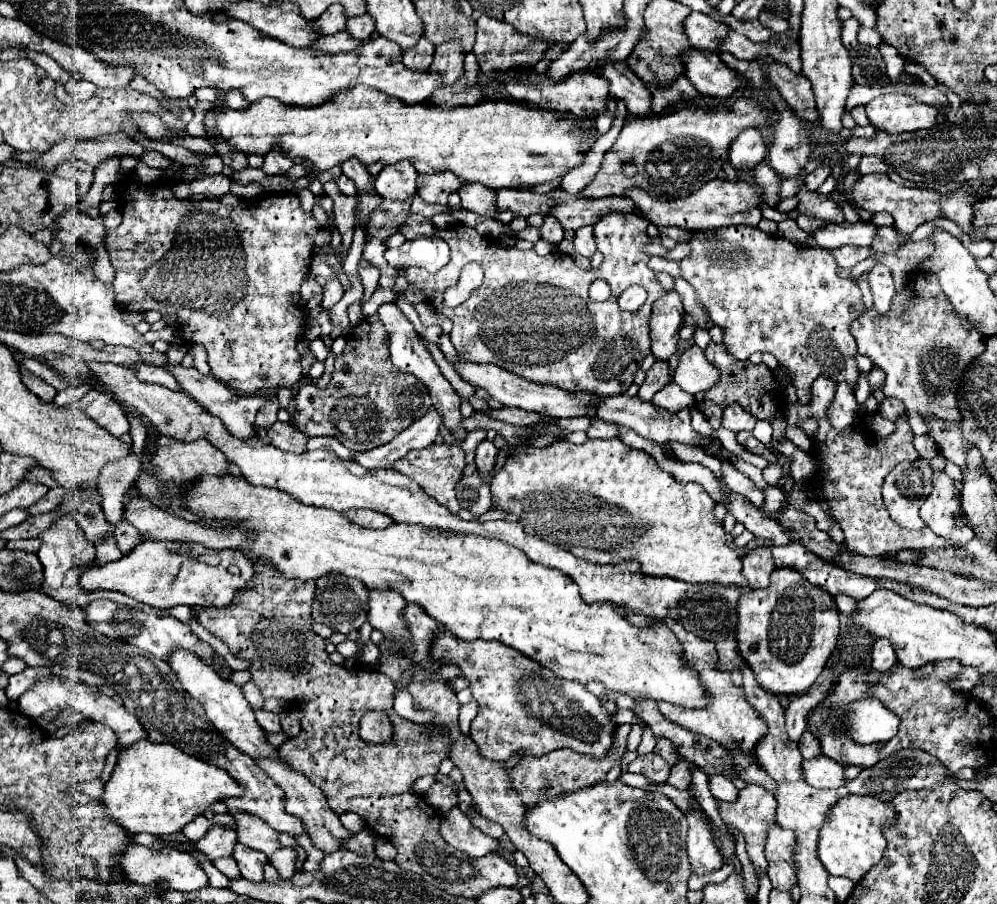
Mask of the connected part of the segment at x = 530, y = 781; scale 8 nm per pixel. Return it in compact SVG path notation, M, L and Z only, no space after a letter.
M618 725L614 729L612 747L610 747L610 753L604 759L596 759L596 757L590 757L590 755L580 755L580 753L568 751L568 749L556 749L556 751L550 751L542 757L528 755L510 771L512 781L514 781L514 789L520 791L524 805L532 807L542 793L546 797L552 797L552 795L558 795L558 793L564 793L564 791L574 791L574 789L580 789L580 787L596 785L596 783L606 779L606 773L614 765L622 763L622 757L626 753L628 733L630 733L630 725Z

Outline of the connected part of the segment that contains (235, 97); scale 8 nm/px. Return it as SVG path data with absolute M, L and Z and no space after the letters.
M236 91L226 93L226 95L224 95L224 103L226 103L226 107L230 107L230 109L244 109L244 107L248 105L248 103L242 99L242 95L236 93Z

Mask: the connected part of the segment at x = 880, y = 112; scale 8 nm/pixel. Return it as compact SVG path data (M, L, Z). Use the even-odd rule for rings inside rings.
M886 93L866 105L866 115L878 131L888 131L896 135L904 131L934 127L938 109L906 97L904 93Z

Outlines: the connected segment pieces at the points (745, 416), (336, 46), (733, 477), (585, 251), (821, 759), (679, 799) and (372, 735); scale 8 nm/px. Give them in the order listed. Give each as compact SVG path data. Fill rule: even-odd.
M732 403L724 409L724 415L722 415L722 423L726 425L726 429L734 431L734 433L740 433L744 429L754 429L754 423L756 423L756 417L748 411L744 411L738 403Z
M341 31L314 41L311 47L329 52L352 51L361 45L361 41L350 37L346 31Z
M722 463L722 475L724 475L724 481L726 481L726 485L728 485L730 491L744 495L744 497L750 499L758 509L764 507L764 493L762 493L744 473L740 473L734 465Z
M580 227L580 229L576 229L574 247L576 247L576 253L580 253L580 255L584 255L584 257L592 257L592 255L596 253L592 227Z
M818 755L814 759L802 761L802 775L808 785L822 787L822 789L836 789L842 785L842 771L844 767L834 759Z
M656 785L656 789L658 791L662 791L664 795L668 795L682 811L686 811L688 809L688 791L678 791L678 789L674 789L674 787L670 787L670 785Z
M368 711L360 719L360 737L368 743L386 743L394 733L388 717L380 711Z

